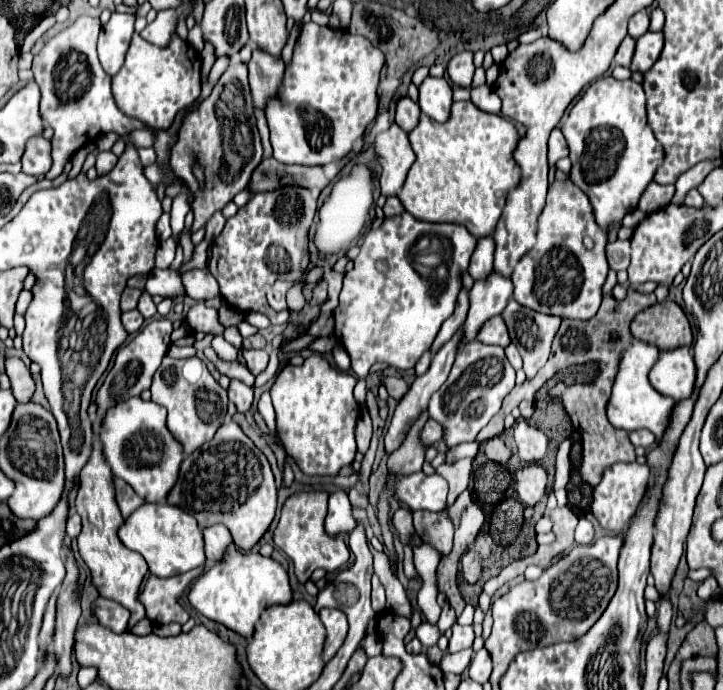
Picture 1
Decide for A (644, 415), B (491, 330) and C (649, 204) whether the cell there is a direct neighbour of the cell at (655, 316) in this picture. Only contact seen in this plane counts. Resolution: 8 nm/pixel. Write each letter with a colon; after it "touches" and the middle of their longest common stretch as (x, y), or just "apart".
A: touches (648, 343)
B: apart
C: apart

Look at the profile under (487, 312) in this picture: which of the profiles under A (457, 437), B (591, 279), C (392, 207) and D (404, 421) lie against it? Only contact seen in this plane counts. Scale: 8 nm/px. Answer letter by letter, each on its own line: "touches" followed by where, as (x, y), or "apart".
A: touches (466, 344)
B: touches (513, 286)
C: apart
D: touches (461, 339)

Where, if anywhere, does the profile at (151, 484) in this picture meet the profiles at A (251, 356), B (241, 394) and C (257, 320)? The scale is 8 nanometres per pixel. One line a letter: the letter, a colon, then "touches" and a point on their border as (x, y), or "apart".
A: apart
B: apart
C: apart

